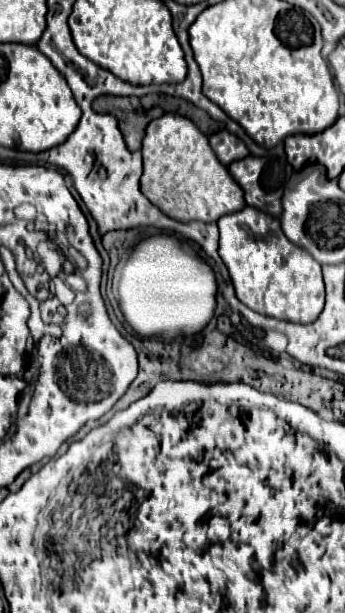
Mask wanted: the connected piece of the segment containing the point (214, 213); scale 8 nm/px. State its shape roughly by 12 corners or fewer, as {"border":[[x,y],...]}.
{"border":[[178,113],[150,121],[142,193],[164,215],[214,223],[244,193]]}

